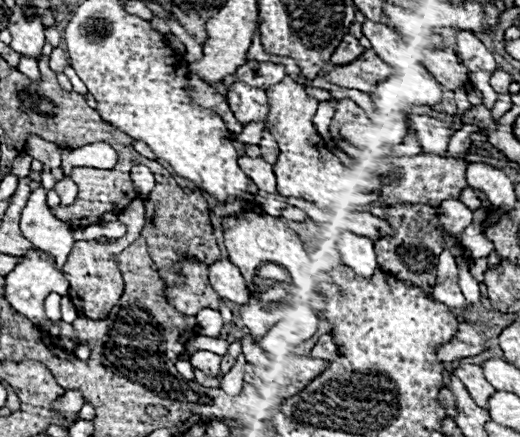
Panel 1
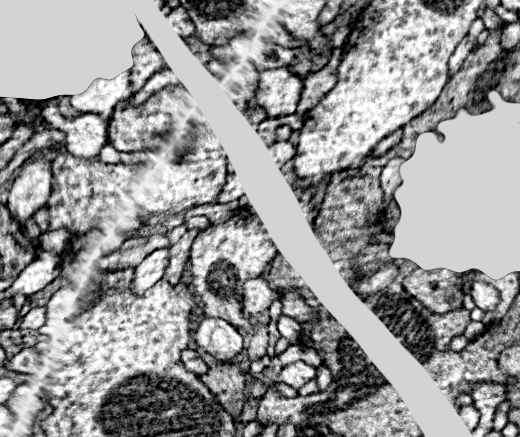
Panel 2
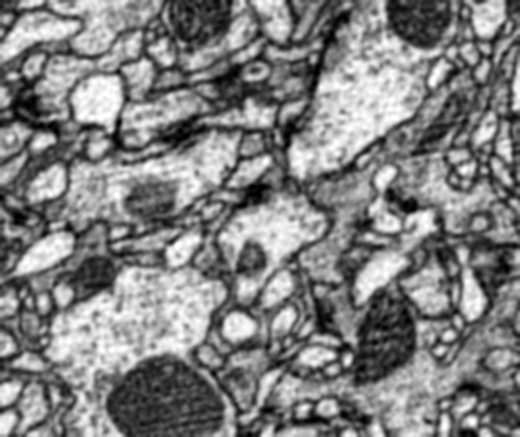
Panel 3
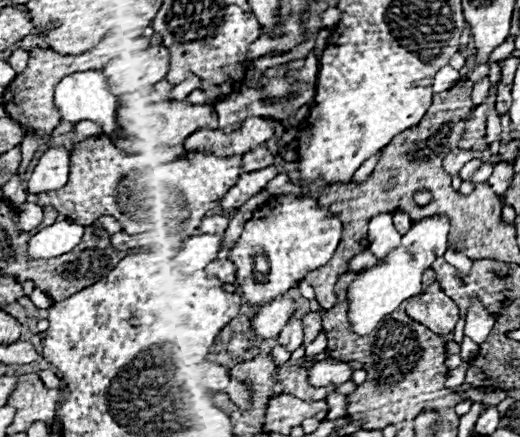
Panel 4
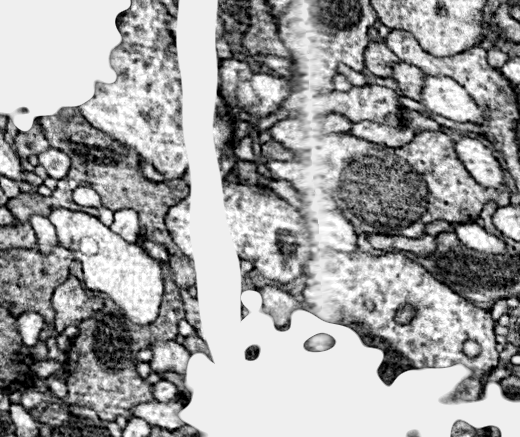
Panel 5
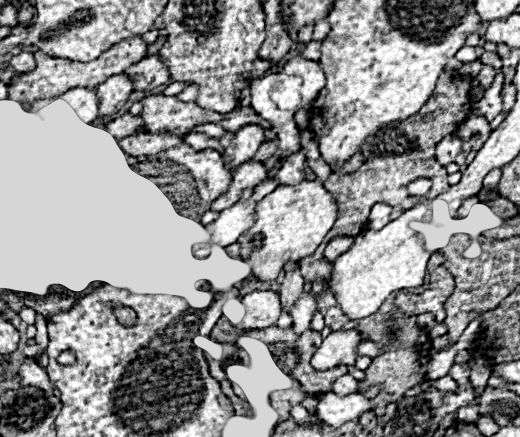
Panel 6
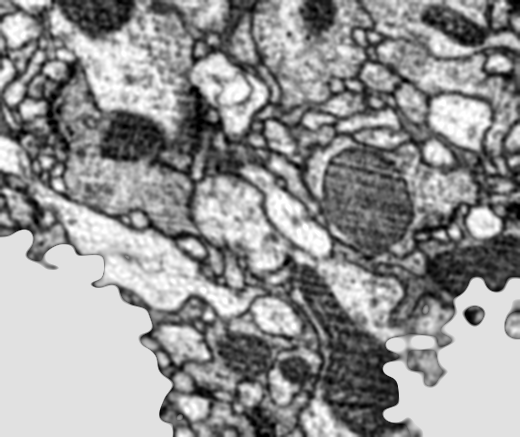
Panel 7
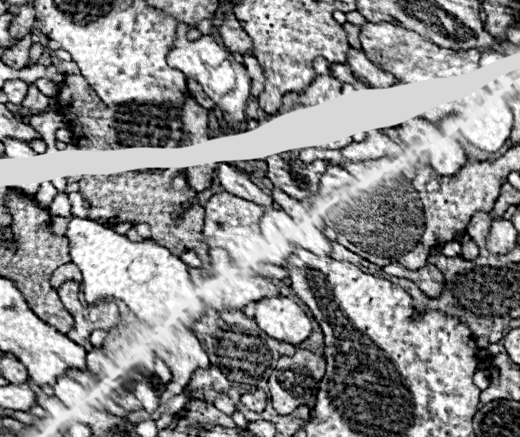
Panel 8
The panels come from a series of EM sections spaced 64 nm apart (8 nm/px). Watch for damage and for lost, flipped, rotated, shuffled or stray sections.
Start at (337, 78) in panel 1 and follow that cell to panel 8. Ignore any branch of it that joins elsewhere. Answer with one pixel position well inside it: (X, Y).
(415, 132)

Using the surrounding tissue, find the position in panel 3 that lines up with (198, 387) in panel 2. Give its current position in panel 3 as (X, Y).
(205, 379)

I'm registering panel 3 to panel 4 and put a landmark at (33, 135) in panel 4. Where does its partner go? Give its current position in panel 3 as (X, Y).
(38, 140)

